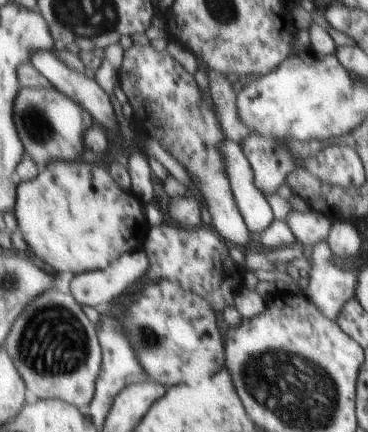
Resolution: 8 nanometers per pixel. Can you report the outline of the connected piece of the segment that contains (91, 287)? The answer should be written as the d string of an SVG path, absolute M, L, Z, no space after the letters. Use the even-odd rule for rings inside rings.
M145 249L141 252L133 251L129 254L123 254L109 268L87 271L75 275L71 279L71 290L74 293L74 298L83 306L91 306L98 309L100 312L107 312L111 302L126 292L129 285L133 285L141 276L144 276L149 270L150 264L148 254Z

